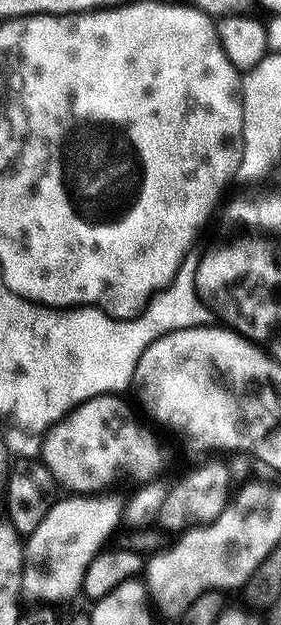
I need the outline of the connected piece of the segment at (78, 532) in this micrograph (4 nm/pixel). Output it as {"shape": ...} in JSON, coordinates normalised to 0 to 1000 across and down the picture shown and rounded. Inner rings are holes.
{"shape":[[[246,790],[235,792],[235,800],[217,800],[217,797],[192,798],[181,816],[167,816],[167,829],[153,829],[153,835],[139,835],[139,842],[125,842],[125,848],[96,859],[82,870],[89,880],[89,912],[82,915],[75,939],[85,952],[100,955],[100,958],[107,954],[117,963],[189,963],[174,960],[231,960],[242,954],[278,952],[278,949],[288,947],[295,918],[310,918],[310,906],[324,906],[324,893],[338,893],[349,883],[363,882],[363,878],[391,869],[388,856],[395,856],[416,843],[434,843],[438,838],[438,800],[427,800],[416,794],[374,792],[381,790]]]}

